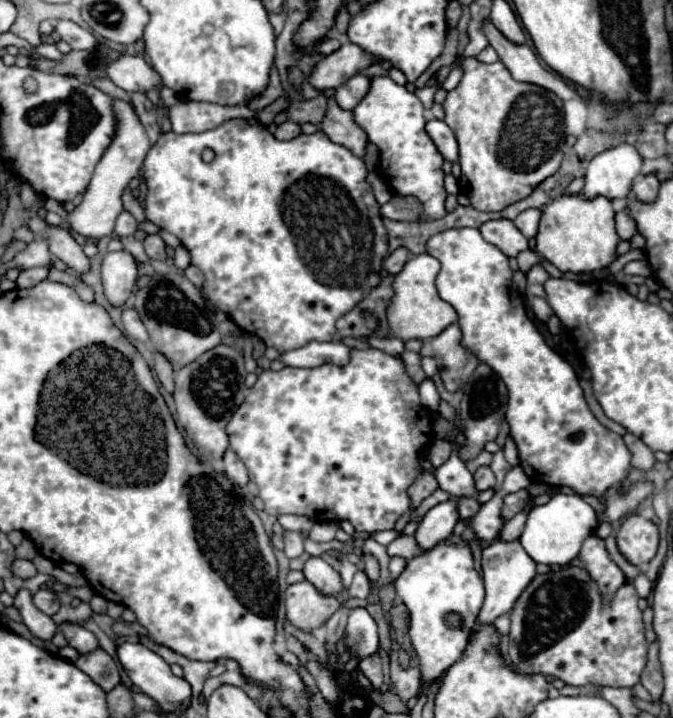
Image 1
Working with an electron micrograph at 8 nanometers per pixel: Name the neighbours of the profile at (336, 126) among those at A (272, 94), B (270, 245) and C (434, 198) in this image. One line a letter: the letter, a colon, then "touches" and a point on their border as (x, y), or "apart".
A: apart
B: touches (340, 144)
C: touches (360, 126)

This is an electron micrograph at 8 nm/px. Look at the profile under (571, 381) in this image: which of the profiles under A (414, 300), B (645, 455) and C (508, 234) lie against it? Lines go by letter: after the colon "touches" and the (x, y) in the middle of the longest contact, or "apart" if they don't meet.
A: touches (436, 286)
B: touches (629, 450)
C: touches (492, 244)

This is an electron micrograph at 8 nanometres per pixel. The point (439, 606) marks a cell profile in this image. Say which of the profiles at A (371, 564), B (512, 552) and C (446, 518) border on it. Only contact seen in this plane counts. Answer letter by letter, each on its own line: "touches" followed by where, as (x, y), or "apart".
A: apart
B: touches (483, 599)
C: touches (435, 545)

